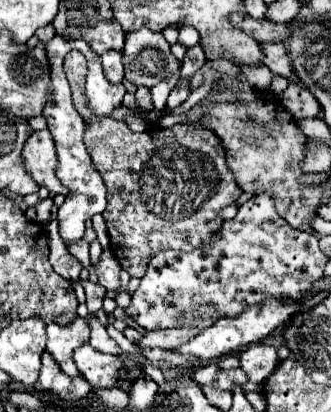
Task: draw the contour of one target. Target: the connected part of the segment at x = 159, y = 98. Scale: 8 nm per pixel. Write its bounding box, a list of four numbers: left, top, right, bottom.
[150,73,178,109]

